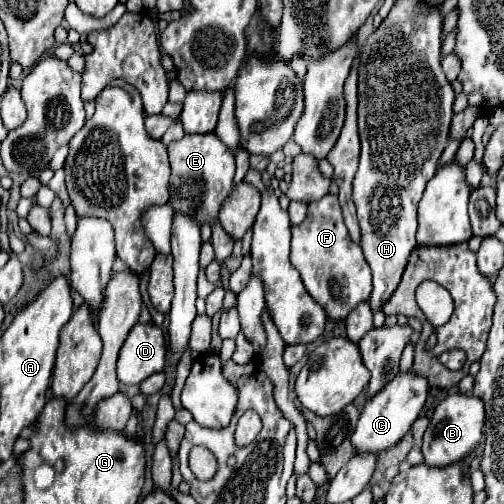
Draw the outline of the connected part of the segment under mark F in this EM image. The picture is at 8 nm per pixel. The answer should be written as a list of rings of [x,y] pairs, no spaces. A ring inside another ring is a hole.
[[[327,194],[323,196],[321,200],[317,202],[309,202],[309,208],[307,208],[307,218],[299,224],[299,226],[293,226],[293,240],[291,240],[291,264],[299,270],[301,274],[301,280],[307,288],[307,292],[311,294],[311,298],[323,306],[325,314],[339,322],[339,320],[345,320],[349,316],[349,312],[361,304],[361,302],[367,302],[369,300],[369,294],[371,294],[371,272],[369,272],[369,266],[363,258],[363,250],[359,248],[359,244],[355,244],[349,236],[349,230],[343,222],[343,214],[341,214],[341,206],[339,206],[339,200],[337,196],[333,194]]]

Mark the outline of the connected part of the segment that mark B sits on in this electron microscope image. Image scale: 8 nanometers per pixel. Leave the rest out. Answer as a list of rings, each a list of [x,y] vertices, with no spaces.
[[[467,394],[447,396],[435,408],[435,414],[423,436],[421,450],[423,450],[425,464],[431,468],[443,468],[443,466],[449,466],[453,462],[467,458],[471,452],[475,452],[475,448],[481,442],[483,424],[485,424],[485,408],[483,408],[481,400],[477,400],[475,396],[467,396]]]

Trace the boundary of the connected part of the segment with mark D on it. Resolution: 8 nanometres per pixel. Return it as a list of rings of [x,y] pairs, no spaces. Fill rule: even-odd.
[[[152,322],[137,323],[121,346],[117,378],[121,384],[141,384],[147,376],[161,372],[167,362],[166,336]]]

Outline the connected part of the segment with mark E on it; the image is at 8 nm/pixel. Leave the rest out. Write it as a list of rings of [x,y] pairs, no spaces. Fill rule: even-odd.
[[[185,134],[181,140],[175,140],[167,146],[171,176],[169,176],[169,194],[173,204],[181,204],[181,200],[193,198],[195,210],[193,218],[203,224],[215,224],[217,214],[223,202],[229,198],[233,190],[235,176],[235,154],[217,138],[217,134]],[[193,188],[199,188],[195,194]]]

